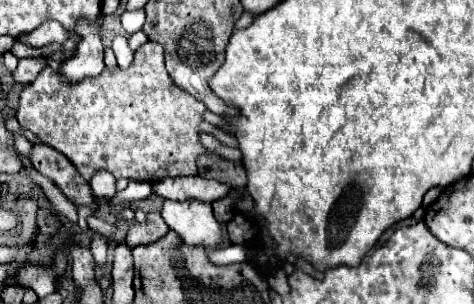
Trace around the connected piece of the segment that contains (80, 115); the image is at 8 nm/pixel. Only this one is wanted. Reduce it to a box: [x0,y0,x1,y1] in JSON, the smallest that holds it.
[18,42,214,182]

